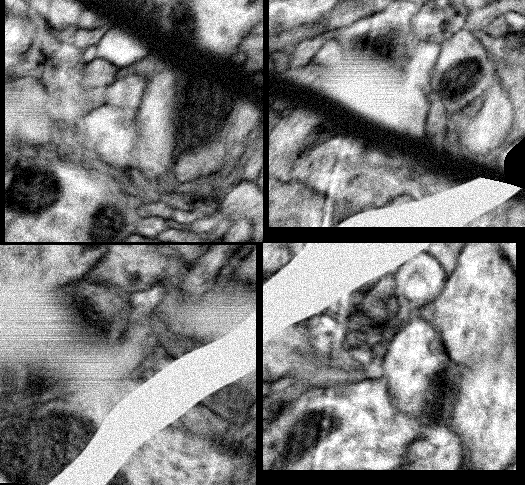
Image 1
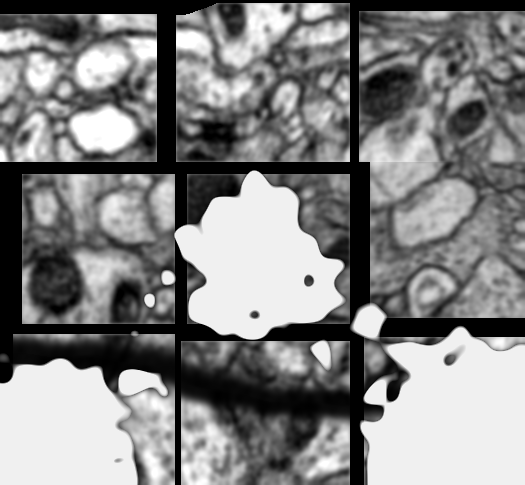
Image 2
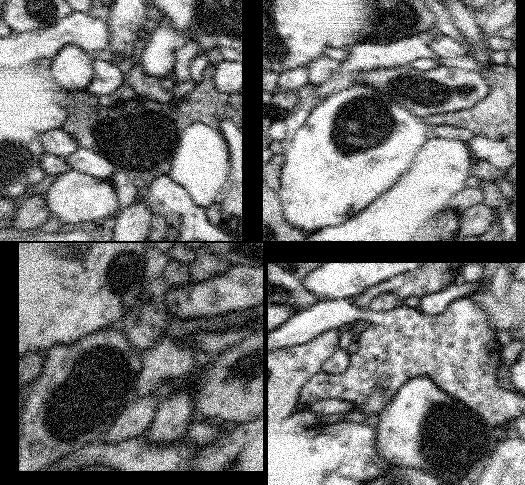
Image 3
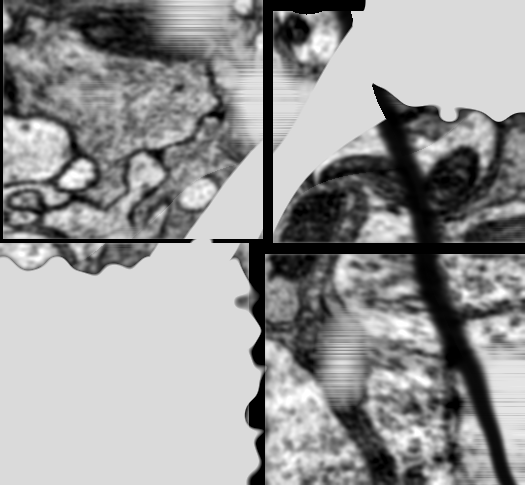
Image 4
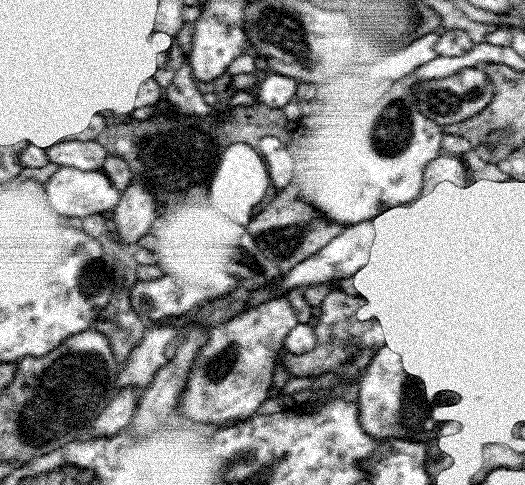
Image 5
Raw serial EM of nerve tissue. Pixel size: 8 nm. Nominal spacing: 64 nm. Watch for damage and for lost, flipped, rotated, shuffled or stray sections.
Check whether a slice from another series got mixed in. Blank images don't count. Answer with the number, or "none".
4

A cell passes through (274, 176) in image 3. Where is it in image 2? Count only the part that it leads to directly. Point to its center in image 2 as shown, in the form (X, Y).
(344, 216)

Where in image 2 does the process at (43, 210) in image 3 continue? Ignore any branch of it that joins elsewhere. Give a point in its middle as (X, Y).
(45, 204)

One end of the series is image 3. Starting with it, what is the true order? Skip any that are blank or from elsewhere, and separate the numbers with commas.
3, 5, 1, 2

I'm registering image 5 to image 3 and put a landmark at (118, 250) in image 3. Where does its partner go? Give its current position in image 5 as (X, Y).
(79, 261)

